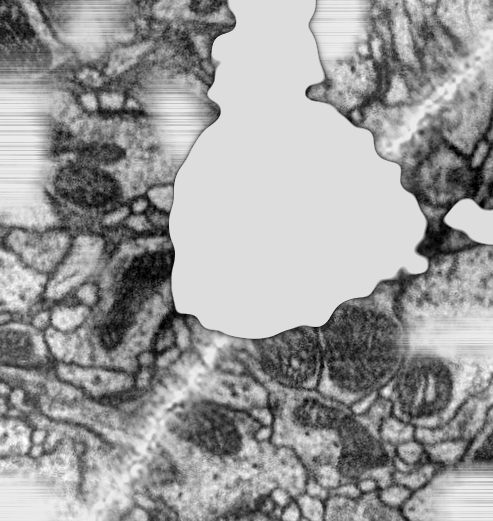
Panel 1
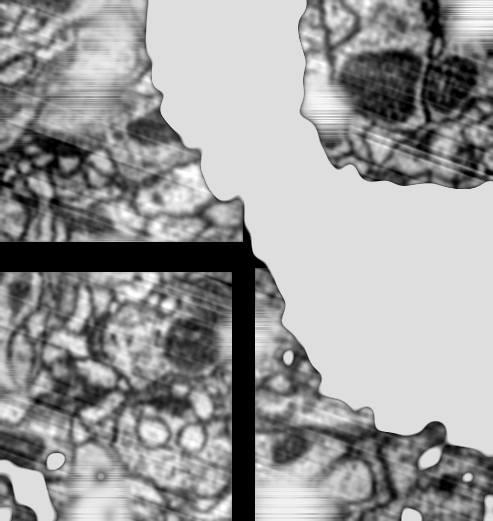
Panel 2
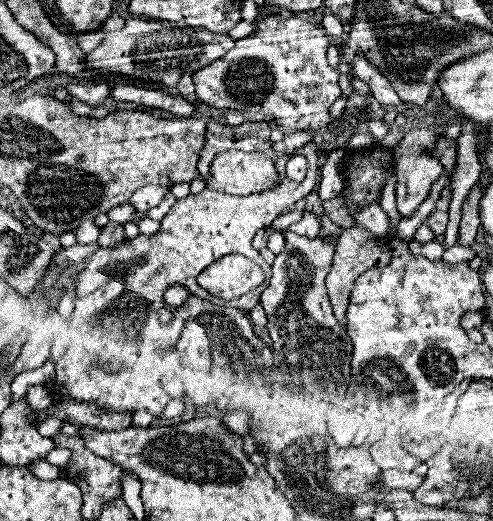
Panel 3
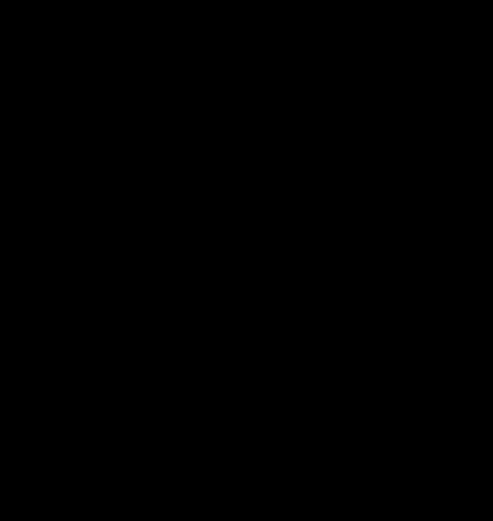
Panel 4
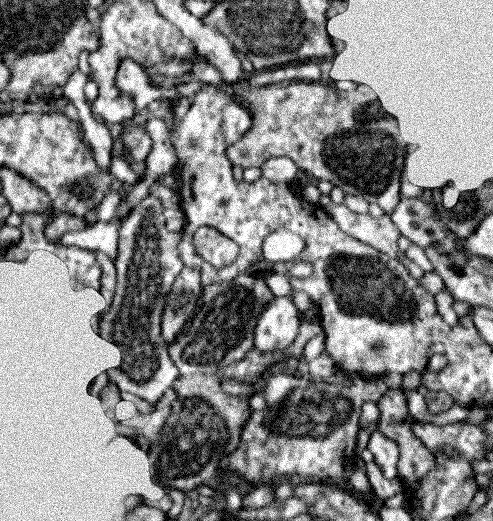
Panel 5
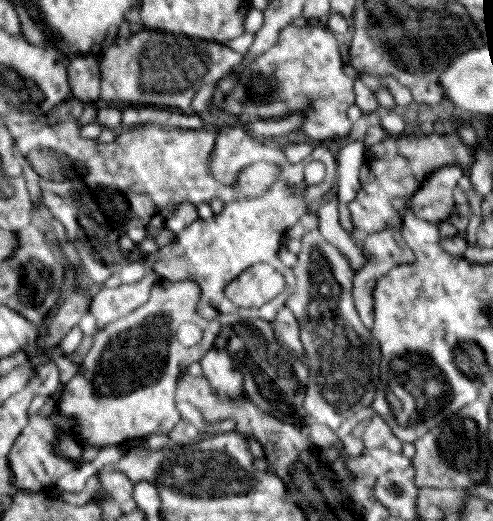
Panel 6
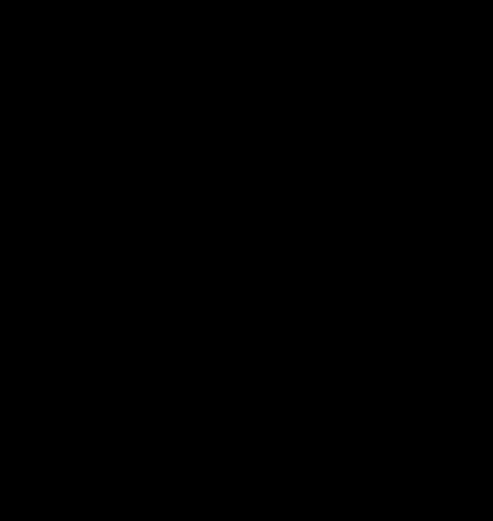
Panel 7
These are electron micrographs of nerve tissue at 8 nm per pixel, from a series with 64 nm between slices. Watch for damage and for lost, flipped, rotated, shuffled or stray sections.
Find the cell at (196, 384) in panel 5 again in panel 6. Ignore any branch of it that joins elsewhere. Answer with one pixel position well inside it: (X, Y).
(338, 492)

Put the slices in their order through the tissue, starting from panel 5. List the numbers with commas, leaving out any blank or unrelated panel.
5, 6, 3, 1, 2

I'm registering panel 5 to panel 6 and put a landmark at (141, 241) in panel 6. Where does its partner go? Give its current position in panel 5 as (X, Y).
(317, 190)

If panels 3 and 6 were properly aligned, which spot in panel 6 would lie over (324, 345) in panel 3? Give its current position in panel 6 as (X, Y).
(355, 347)

